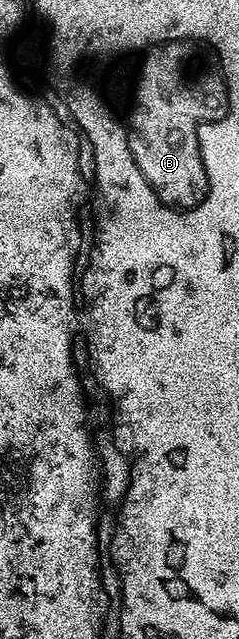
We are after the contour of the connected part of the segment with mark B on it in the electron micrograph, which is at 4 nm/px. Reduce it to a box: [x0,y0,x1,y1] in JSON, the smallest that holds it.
[129,132,209,212]

